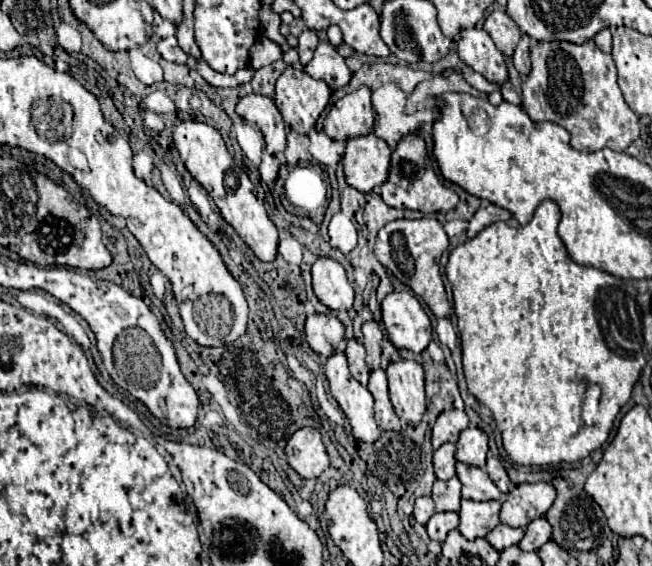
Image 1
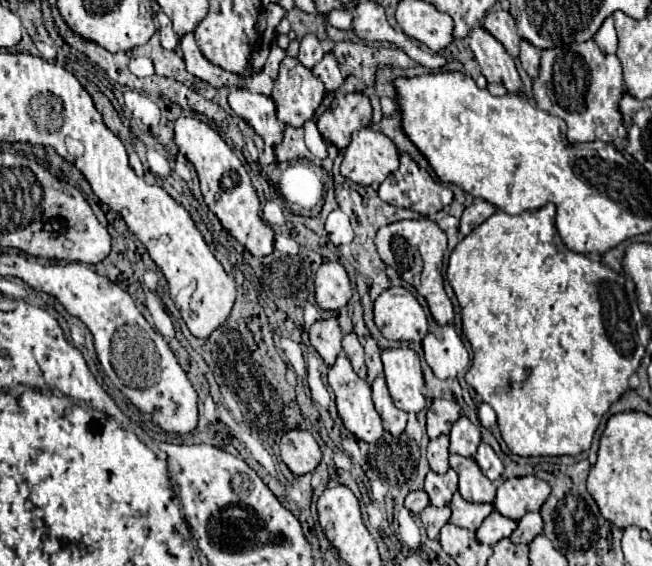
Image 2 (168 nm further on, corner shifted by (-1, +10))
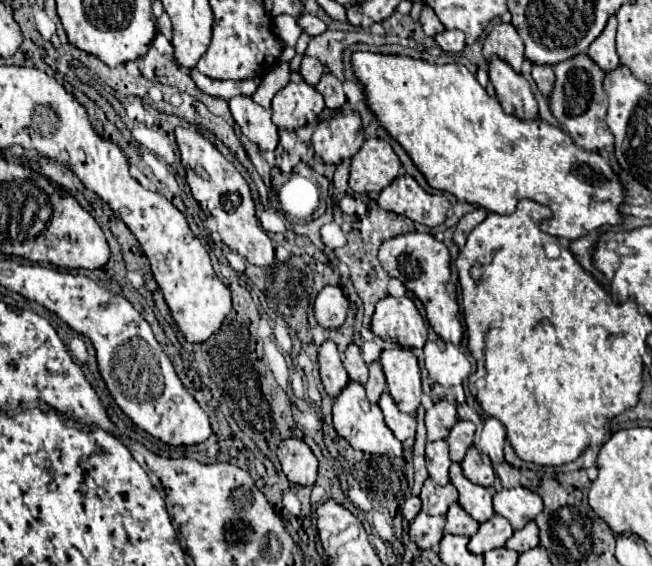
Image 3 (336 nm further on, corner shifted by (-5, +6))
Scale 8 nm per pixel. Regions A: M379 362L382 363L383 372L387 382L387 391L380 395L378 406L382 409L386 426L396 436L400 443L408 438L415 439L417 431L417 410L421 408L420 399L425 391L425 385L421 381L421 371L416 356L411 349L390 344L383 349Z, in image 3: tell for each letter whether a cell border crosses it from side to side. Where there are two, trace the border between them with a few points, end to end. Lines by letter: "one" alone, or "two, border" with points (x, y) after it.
A: two, border (387, 391), (401, 411), (415, 416)

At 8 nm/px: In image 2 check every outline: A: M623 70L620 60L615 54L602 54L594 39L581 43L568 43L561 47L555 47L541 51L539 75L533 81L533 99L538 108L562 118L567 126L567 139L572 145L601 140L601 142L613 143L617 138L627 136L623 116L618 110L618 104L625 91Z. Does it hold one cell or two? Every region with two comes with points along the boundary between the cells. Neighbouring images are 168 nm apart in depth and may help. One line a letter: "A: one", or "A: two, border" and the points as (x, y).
A: one

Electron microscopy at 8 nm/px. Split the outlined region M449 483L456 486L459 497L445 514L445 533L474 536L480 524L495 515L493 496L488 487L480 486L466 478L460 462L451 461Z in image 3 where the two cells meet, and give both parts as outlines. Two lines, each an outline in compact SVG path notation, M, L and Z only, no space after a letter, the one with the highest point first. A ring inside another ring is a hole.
M451 461L449 469L449 483L458 489L458 504L480 524L490 520L495 515L493 496L488 487L480 486L468 478L462 471L460 462Z
M454 502L448 509L445 533L463 536L474 536L480 528L480 523L474 520L458 502Z

